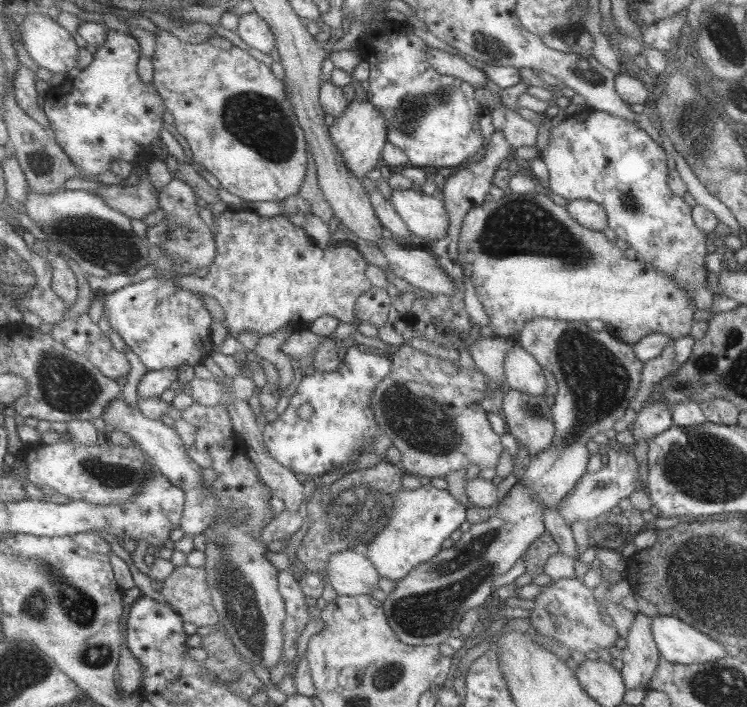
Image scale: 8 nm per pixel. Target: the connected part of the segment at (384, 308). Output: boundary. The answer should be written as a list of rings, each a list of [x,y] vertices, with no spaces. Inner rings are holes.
[[[372,285],[355,301],[356,322],[369,323],[378,330],[385,325],[391,302],[392,299],[385,292],[385,288]]]

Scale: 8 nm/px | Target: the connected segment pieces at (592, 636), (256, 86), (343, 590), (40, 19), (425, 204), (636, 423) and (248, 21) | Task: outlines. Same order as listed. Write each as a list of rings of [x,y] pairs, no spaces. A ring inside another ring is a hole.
[[[560,578],[551,580],[542,589],[535,598],[533,598],[533,608],[527,618],[534,627],[539,636],[551,638],[569,649],[569,652],[581,652],[585,654],[587,650],[597,650],[598,648],[611,648],[618,638],[616,629],[613,625],[607,625],[601,619],[604,612],[604,600],[613,604],[619,604],[619,601],[627,595],[632,595],[632,586],[625,578],[614,582],[606,590],[606,595],[599,606],[594,600],[592,589],[585,587],[582,582],[574,578]]]
[[[161,29],[156,32],[155,42],[155,85],[159,94],[165,99],[166,109],[170,111],[174,117],[174,126],[177,127],[178,132],[186,139],[190,146],[192,156],[197,163],[205,167],[206,170],[214,175],[220,186],[228,192],[240,197],[242,200],[246,199],[251,202],[273,201],[281,202],[286,198],[300,194],[301,186],[307,178],[307,140],[306,132],[302,124],[298,120],[295,113],[294,106],[289,98],[289,92],[286,90],[286,83],[284,79],[277,79],[275,74],[271,72],[271,68],[266,62],[261,62],[250,53],[250,50],[244,50],[237,46],[230,49],[222,50],[217,46],[213,46],[211,42],[191,44],[183,42],[178,36],[175,36],[168,30]]]
[[[349,549],[331,557],[328,576],[337,595],[371,595],[377,587],[378,571],[361,549]]]
[[[30,14],[23,23],[24,52],[32,57],[39,67],[46,68],[55,74],[75,75],[80,71],[80,47],[73,38],[74,33],[65,30],[54,18],[46,14]]]
[[[412,189],[392,190],[391,204],[416,240],[431,242],[445,236],[448,214],[438,196]]]
[[[647,403],[636,414],[634,421],[631,423],[631,436],[635,443],[643,440],[651,440],[656,434],[667,430],[673,425],[670,411],[663,403]]]
[[[256,10],[240,17],[239,36],[251,49],[261,50],[267,54],[276,53],[276,36],[270,23]]]

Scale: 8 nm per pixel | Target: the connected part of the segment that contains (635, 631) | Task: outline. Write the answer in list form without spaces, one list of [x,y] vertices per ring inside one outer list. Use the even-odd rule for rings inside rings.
[[[639,612],[633,617],[625,638],[626,646],[618,650],[622,662],[619,672],[626,690],[640,688],[646,691],[660,654],[651,634],[652,618]]]

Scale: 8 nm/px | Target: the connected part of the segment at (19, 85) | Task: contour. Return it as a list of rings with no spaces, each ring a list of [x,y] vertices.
[[[21,65],[14,74],[14,93],[17,102],[25,110],[25,113],[53,133],[52,128],[49,127],[47,116],[44,115],[43,109],[39,108],[39,102],[37,102],[39,100],[39,92],[37,92],[37,86],[35,86],[36,80],[35,71],[26,68],[25,65]]]

